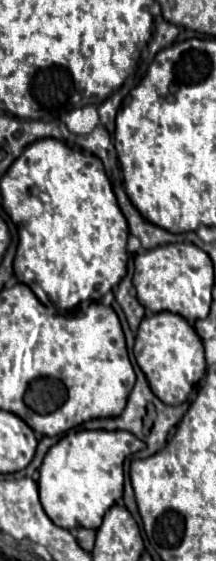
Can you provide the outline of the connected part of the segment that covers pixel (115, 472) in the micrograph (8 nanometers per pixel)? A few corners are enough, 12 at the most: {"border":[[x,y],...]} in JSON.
{"border":[[68,431],[40,467],[64,529],[98,529],[122,499],[128,431]]}

